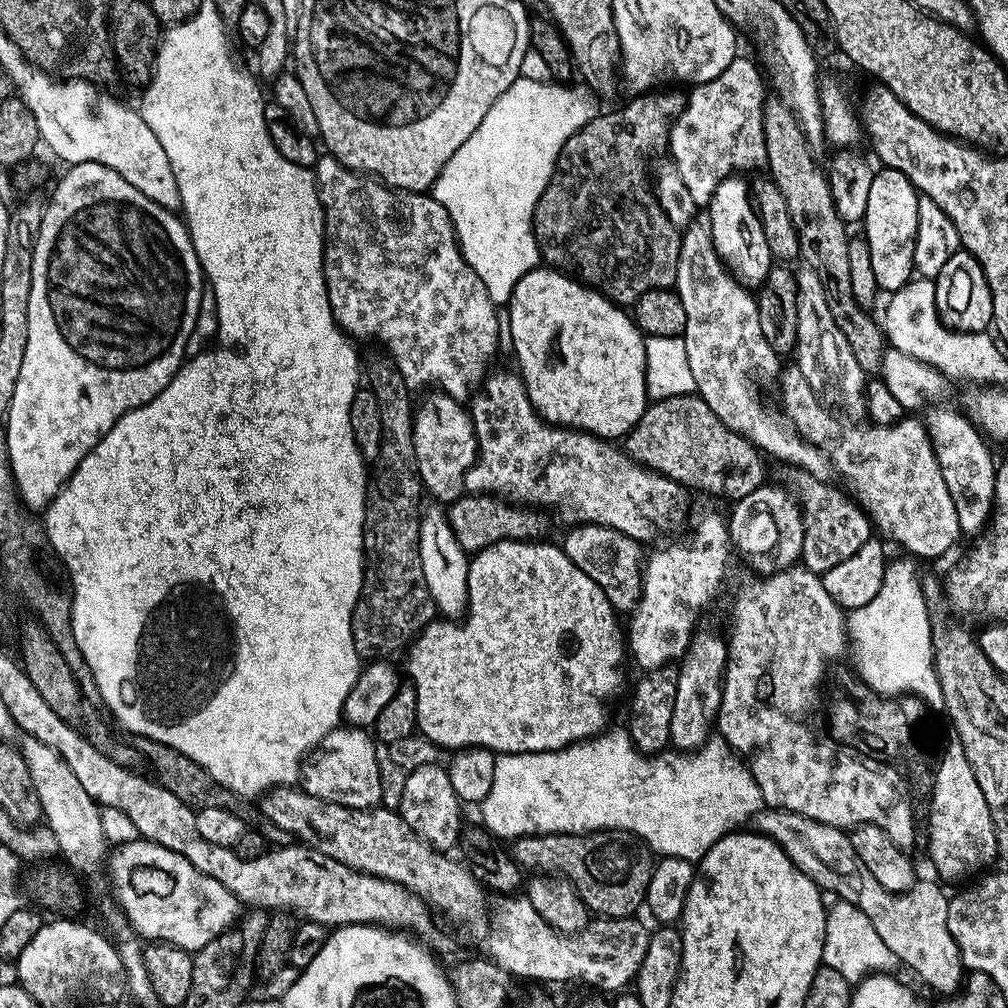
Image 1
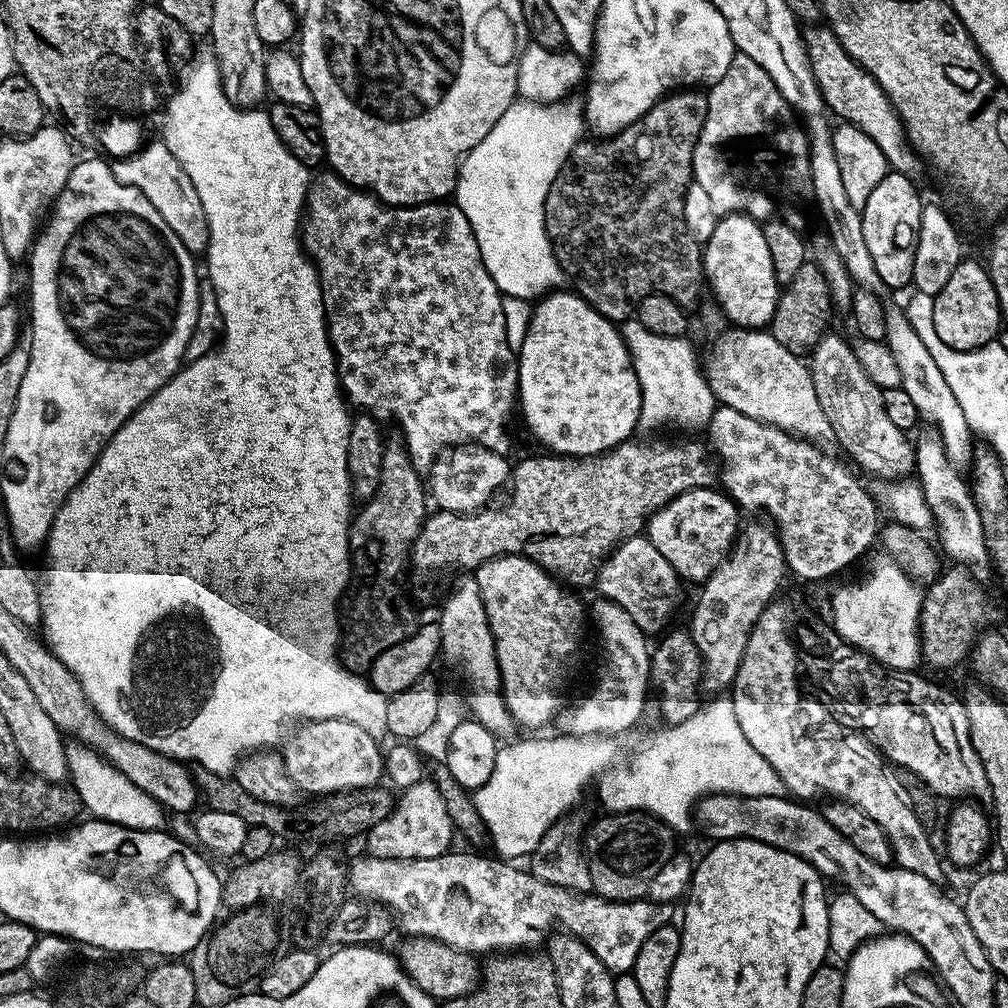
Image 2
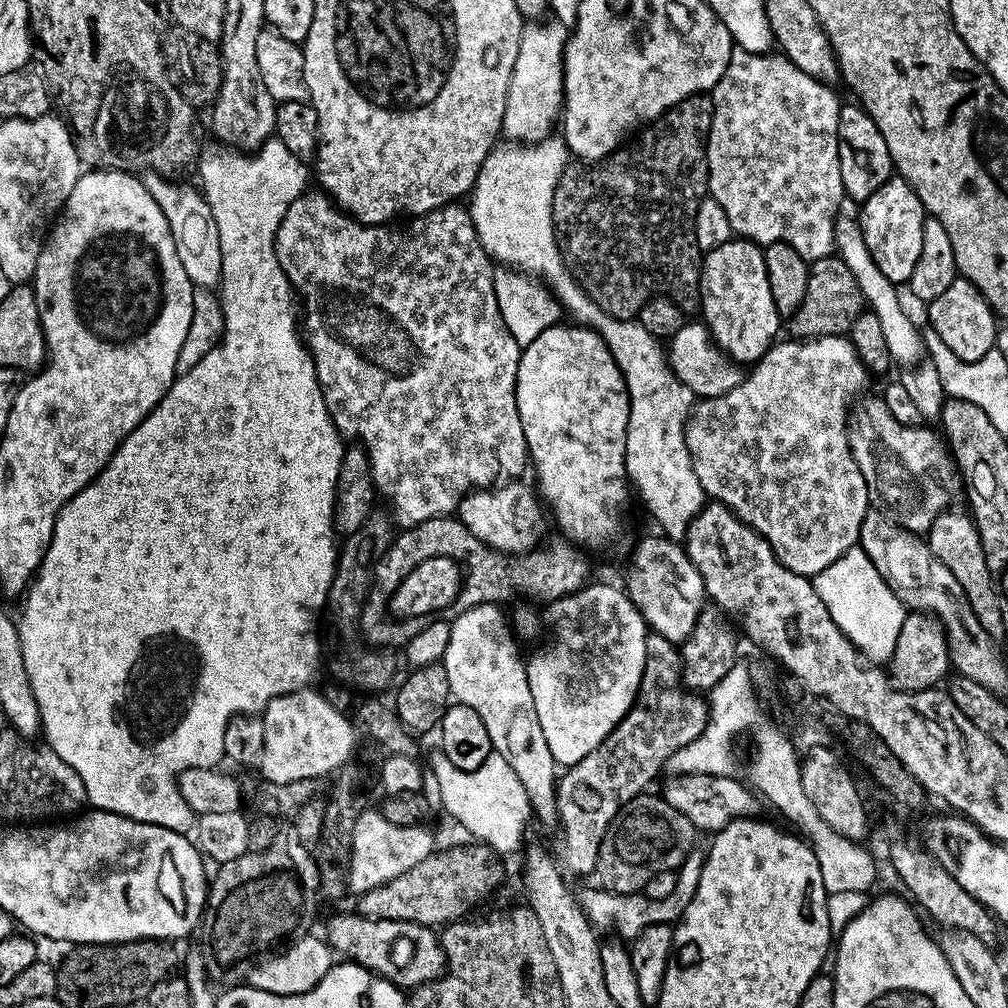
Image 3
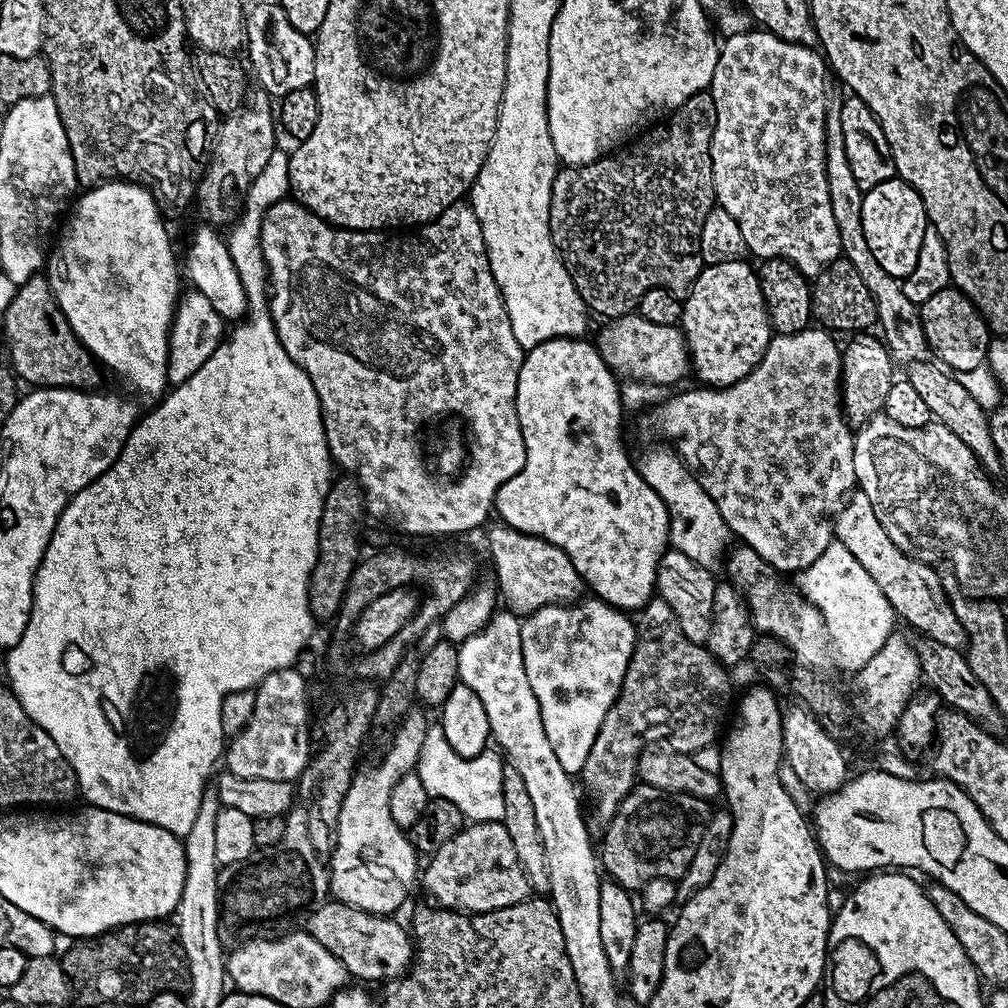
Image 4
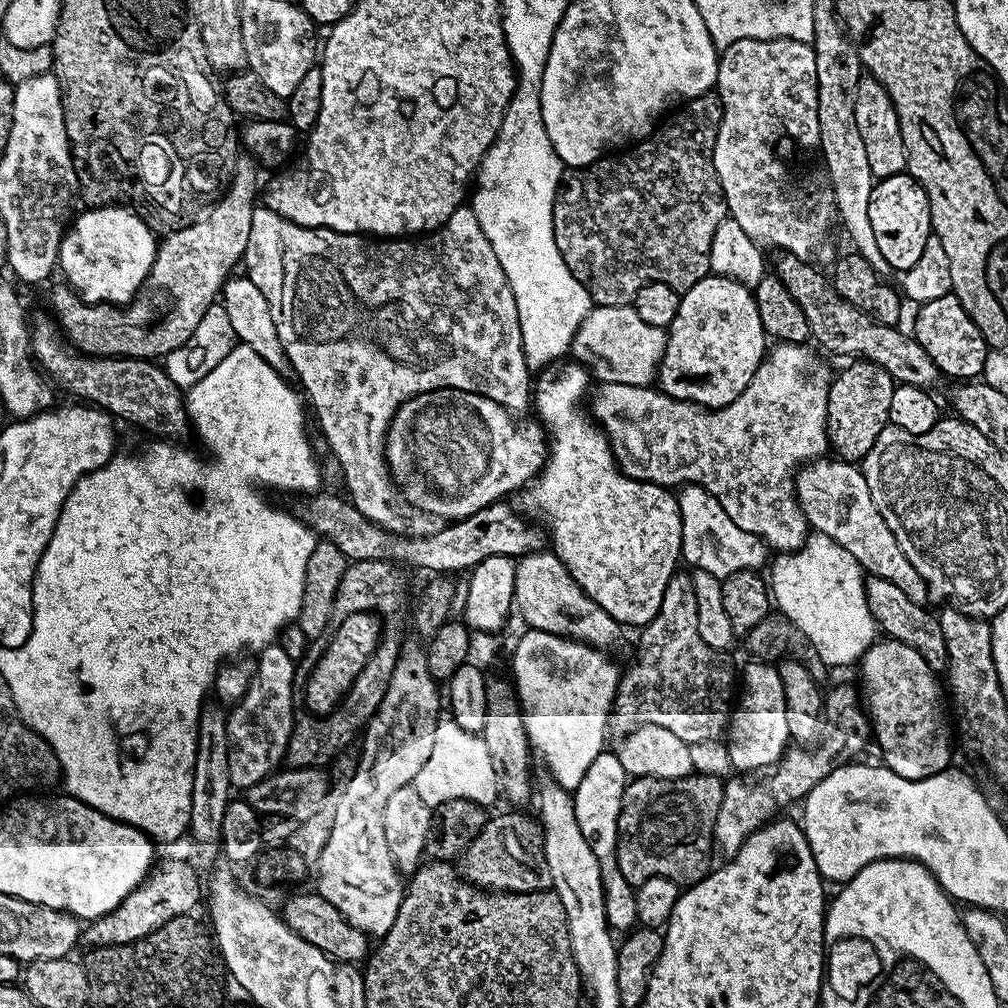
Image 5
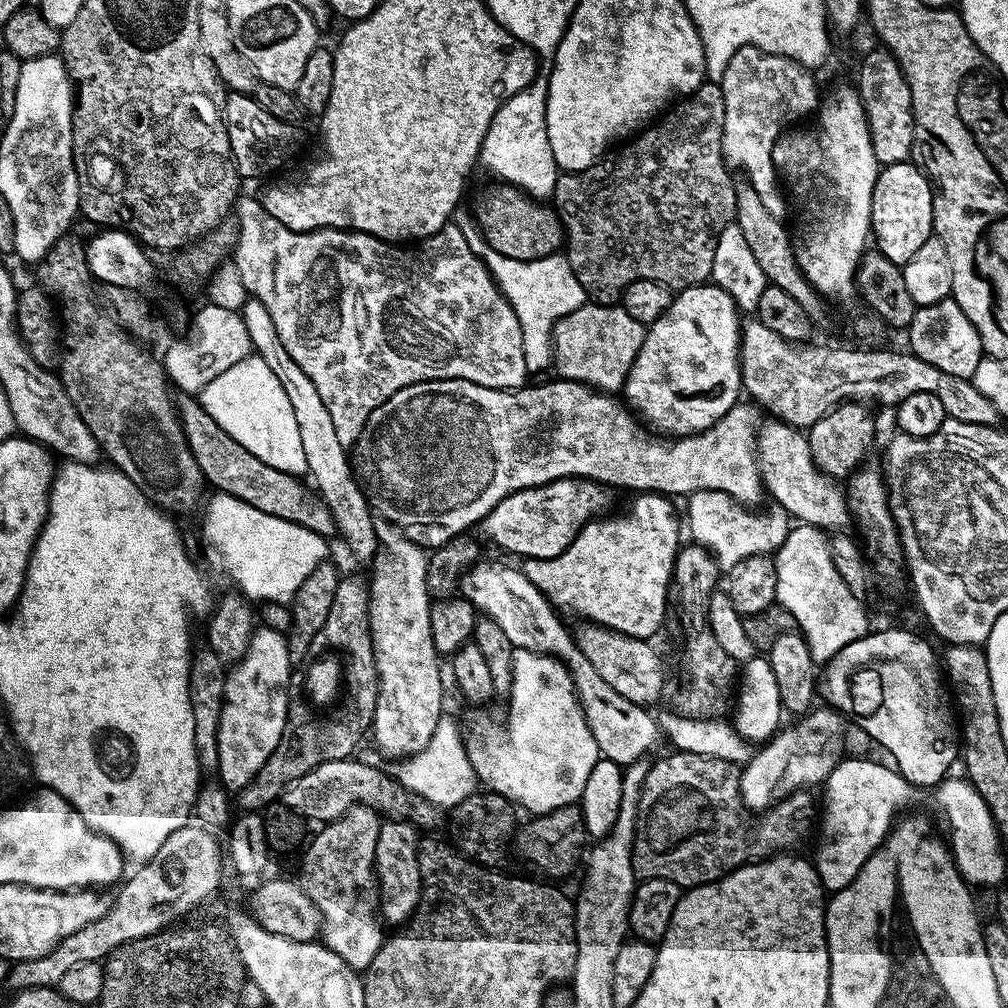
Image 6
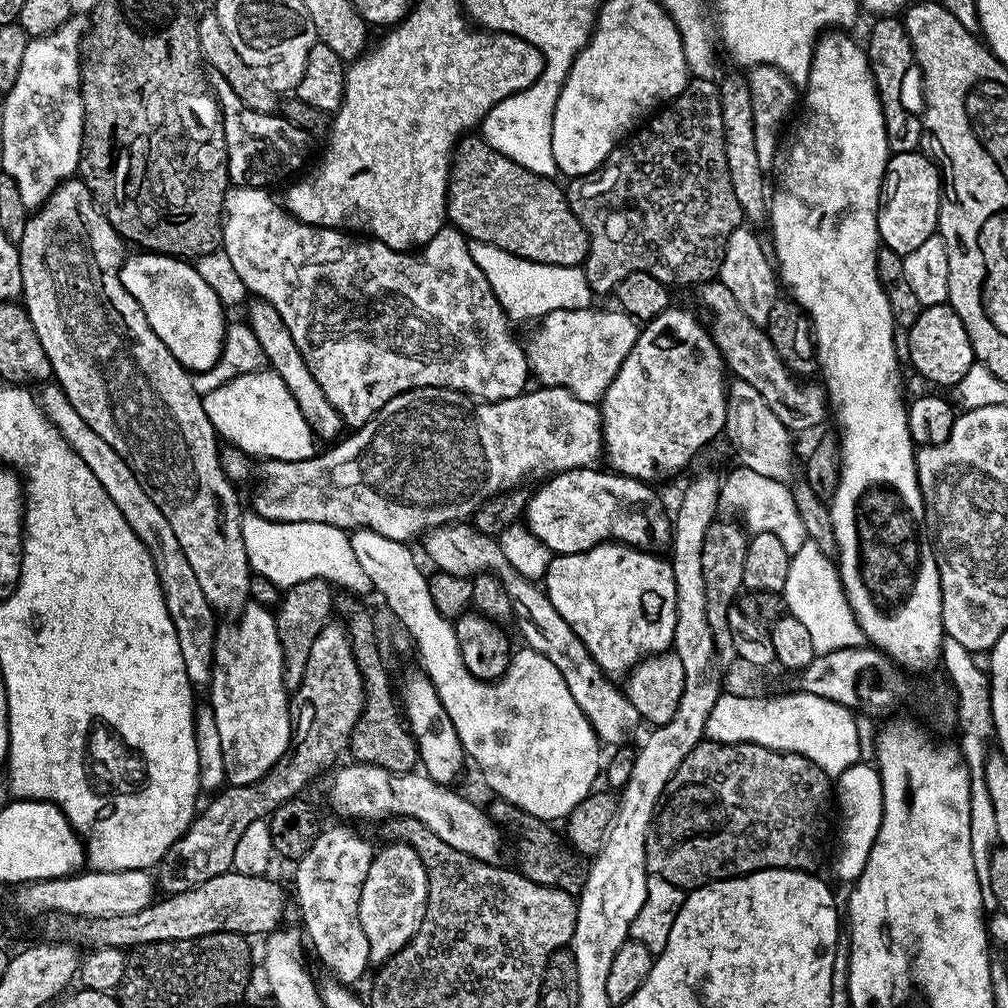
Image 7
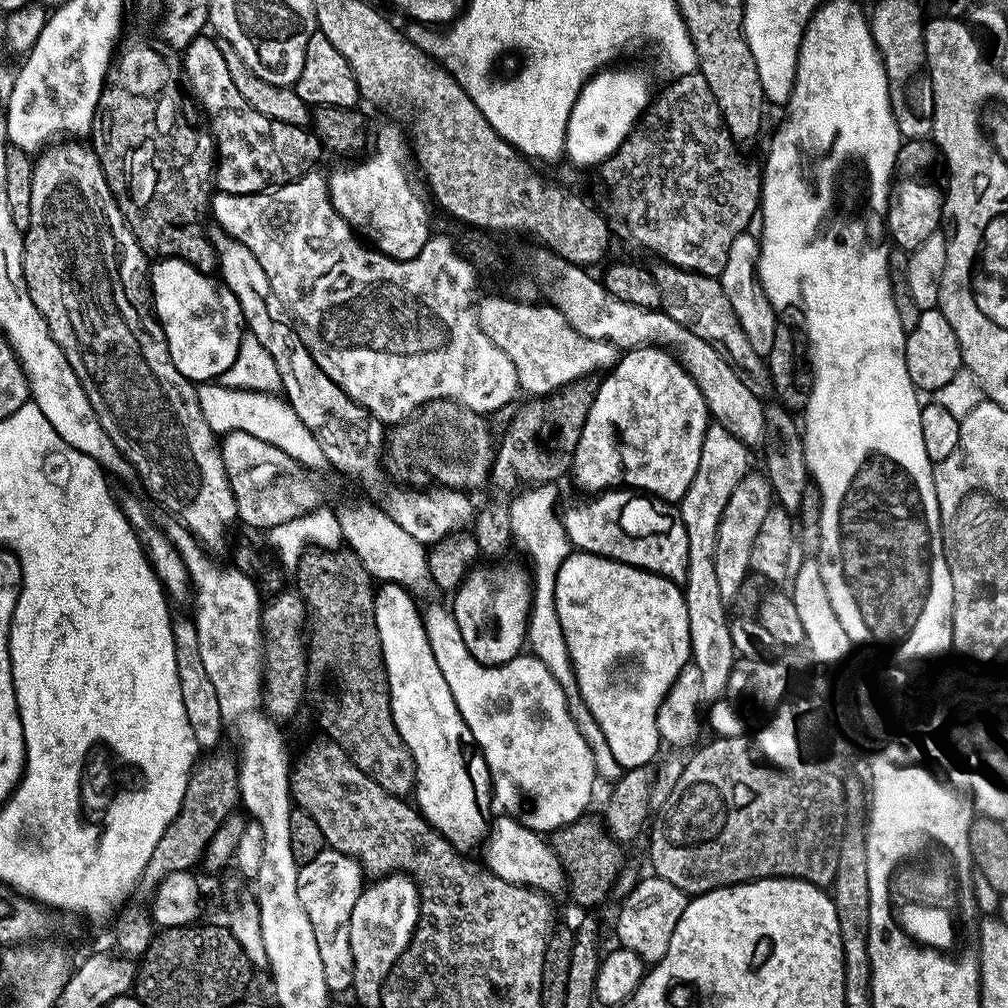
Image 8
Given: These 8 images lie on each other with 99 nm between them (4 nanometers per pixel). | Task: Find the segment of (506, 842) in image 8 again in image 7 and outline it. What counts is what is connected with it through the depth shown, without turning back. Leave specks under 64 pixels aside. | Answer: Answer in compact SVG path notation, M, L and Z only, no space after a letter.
M348 762L345 768L339 768L327 777L328 804L338 815L368 820L378 820L382 816L409 816L422 822L426 830L438 834L442 842L454 846L454 850L462 850L462 854L473 856L487 864L501 863L501 829L483 807L480 809L478 805L471 804L466 797L459 796L454 790L455 787L436 784L429 776L416 770L391 772L359 762Z

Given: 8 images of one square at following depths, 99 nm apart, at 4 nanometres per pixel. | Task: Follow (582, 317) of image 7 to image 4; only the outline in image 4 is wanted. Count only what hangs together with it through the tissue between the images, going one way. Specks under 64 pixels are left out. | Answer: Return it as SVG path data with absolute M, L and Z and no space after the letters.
M638 314L618 316L609 319L607 324L608 328L600 332L598 347L608 367L621 377L667 386L689 375L688 342L677 325L658 326L654 322L646 322L646 318Z

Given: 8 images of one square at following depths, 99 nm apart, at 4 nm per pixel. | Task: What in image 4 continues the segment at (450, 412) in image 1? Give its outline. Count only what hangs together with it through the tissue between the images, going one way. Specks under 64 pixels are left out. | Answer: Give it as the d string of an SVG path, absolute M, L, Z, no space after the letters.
M503 522L488 532L488 552L492 555L492 564L496 567L495 583L499 595L509 609L517 614L537 612L547 604L570 604L579 601L585 595L584 580L574 570L563 550L546 542L540 536L531 536Z

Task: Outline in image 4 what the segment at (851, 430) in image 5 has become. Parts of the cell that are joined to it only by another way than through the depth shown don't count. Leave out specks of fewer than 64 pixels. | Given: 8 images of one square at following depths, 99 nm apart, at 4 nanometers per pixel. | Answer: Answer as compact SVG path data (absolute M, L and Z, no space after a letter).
M857 331L847 337L840 354L840 402L844 415L852 426L859 426L881 415L894 379L894 361L888 345L871 331Z

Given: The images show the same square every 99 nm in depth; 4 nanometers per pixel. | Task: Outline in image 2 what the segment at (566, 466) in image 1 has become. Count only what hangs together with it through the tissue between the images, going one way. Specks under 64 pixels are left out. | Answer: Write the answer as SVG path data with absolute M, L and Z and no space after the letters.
M695 488L678 494L648 517L646 535L658 552L685 581L703 582L732 551L732 545L742 527L741 509L731 496L716 488Z

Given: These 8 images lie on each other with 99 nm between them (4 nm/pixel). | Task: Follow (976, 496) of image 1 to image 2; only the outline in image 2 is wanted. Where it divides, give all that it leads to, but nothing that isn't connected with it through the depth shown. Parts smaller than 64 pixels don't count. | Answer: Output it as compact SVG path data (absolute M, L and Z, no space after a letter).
M903 311L888 312L886 343L890 354L894 354L894 362L898 366L899 387L904 388L906 394L910 394L921 417L931 427L938 429L950 462L960 470L967 469L972 462L974 433L966 422L966 414L962 414L962 406L958 406L958 398L954 398L950 386L946 386L946 378L942 378L942 370L938 370L938 364L934 362L934 358L930 358L930 350L926 350L926 346L910 326L907 315Z

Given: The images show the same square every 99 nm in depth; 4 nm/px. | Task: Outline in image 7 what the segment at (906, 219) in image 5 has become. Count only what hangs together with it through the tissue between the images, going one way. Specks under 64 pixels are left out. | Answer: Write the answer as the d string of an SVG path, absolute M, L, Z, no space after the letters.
M920 150L891 153L888 169L884 172L884 185L880 188L880 242L883 247L896 251L902 257L908 256L910 250L918 250L926 238L937 235L940 222L942 172L936 169L935 159L927 160L922 153Z

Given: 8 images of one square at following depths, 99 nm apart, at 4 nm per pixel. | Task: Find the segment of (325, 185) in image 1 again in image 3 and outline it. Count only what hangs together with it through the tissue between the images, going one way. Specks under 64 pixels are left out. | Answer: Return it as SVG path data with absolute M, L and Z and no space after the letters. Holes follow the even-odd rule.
M306 190L301 196L294 198L294 202L288 204L286 214L278 226L276 257L302 305L302 339L312 356L326 410L341 437L348 442L358 442L359 447L367 452L376 491L383 499L384 496L388 499L395 523L401 529L407 529L436 516L451 517L459 509L461 500L469 490L487 490L501 482L512 482L523 477L520 475L523 474L524 467L527 469L530 464L526 438L472 440L472 428L487 417L484 416L487 412L505 408L508 414L515 413L516 375L522 345L514 342L510 330L506 330L506 322L502 322L498 298L494 294L494 264L478 238L476 227L472 224L471 211L465 205L463 208L463 203L460 202L443 204L442 207L430 210L426 214L411 217L407 221L408 228L392 228L396 226L362 224L359 220L353 220L347 212L336 207L327 192L312 191ZM447 428L449 436L445 438L444 444L452 448L449 456L440 452L440 435Z

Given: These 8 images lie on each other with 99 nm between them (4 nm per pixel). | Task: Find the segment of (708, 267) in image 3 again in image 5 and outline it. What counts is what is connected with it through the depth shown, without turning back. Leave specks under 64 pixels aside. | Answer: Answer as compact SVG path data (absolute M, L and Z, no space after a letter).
M706 275L694 286L690 286L680 297L678 314L674 318L674 322L666 330L664 356L660 359L658 369L658 387L661 392L665 392L667 396L672 396L676 400L688 400L690 403L698 404L702 408L721 408L732 402L736 396L740 396L742 390L746 390L746 386L750 386L750 378L758 370L758 366L764 361L766 355L764 340L766 341L766 333L762 326L762 318L758 318L758 306L756 305L753 289L749 285L739 284L737 280L731 280L725 276Z

